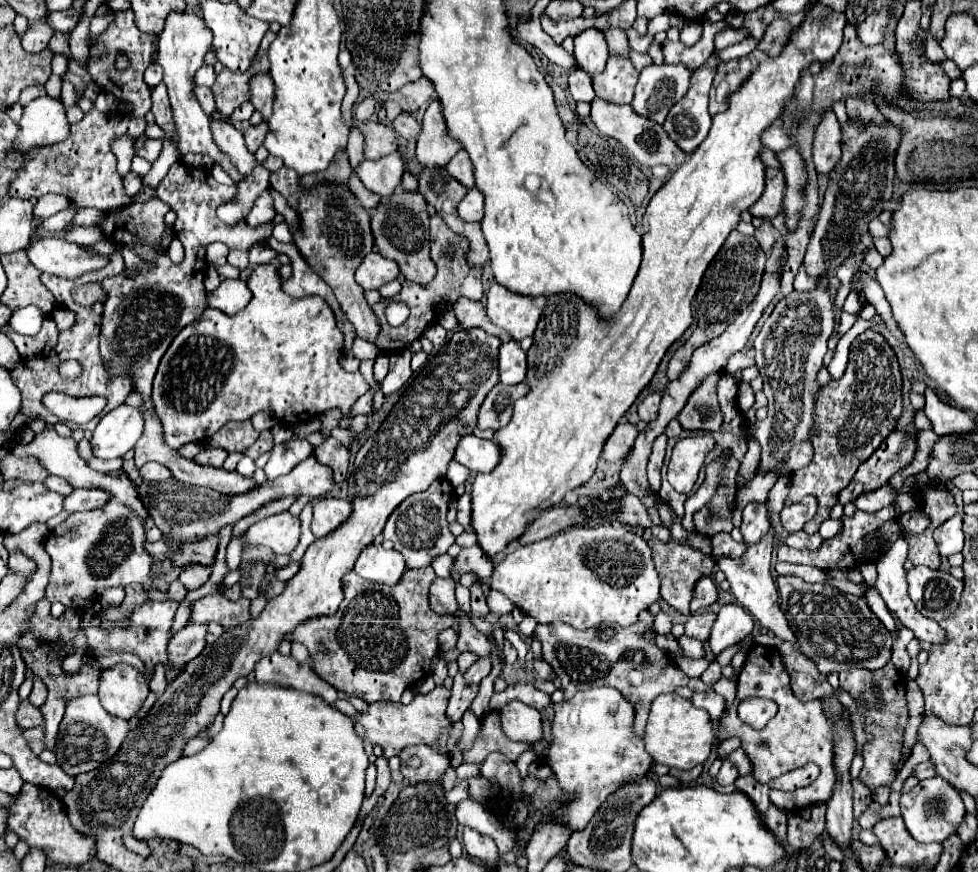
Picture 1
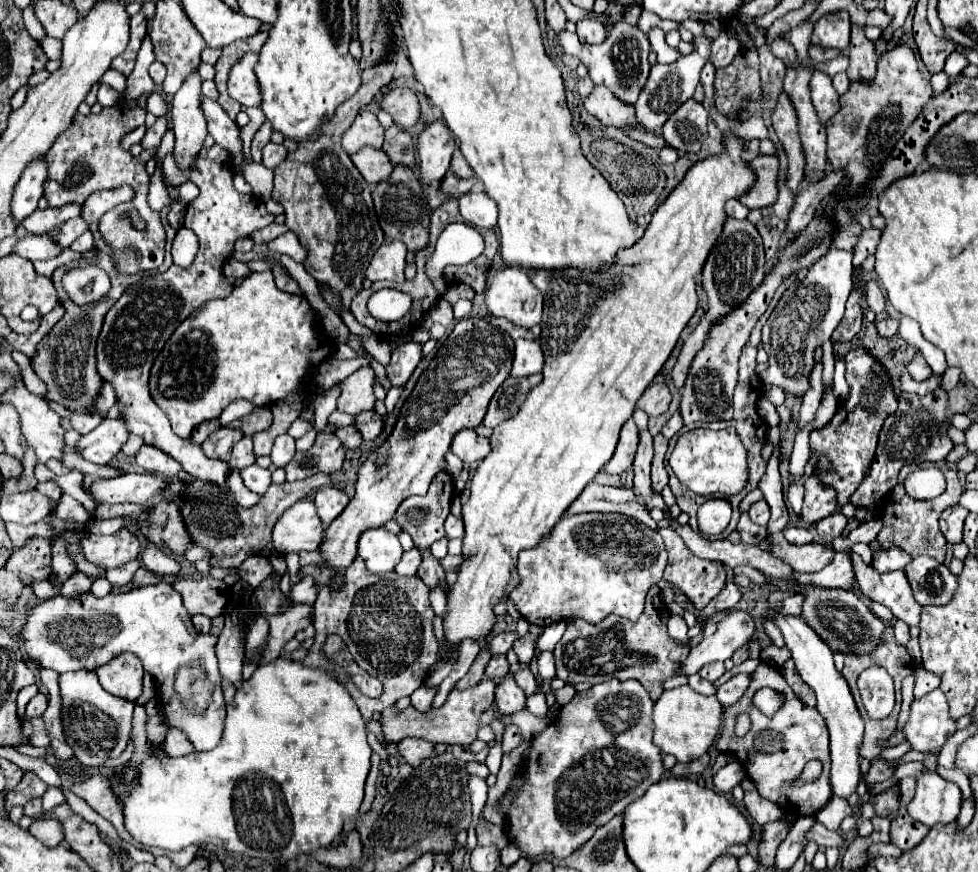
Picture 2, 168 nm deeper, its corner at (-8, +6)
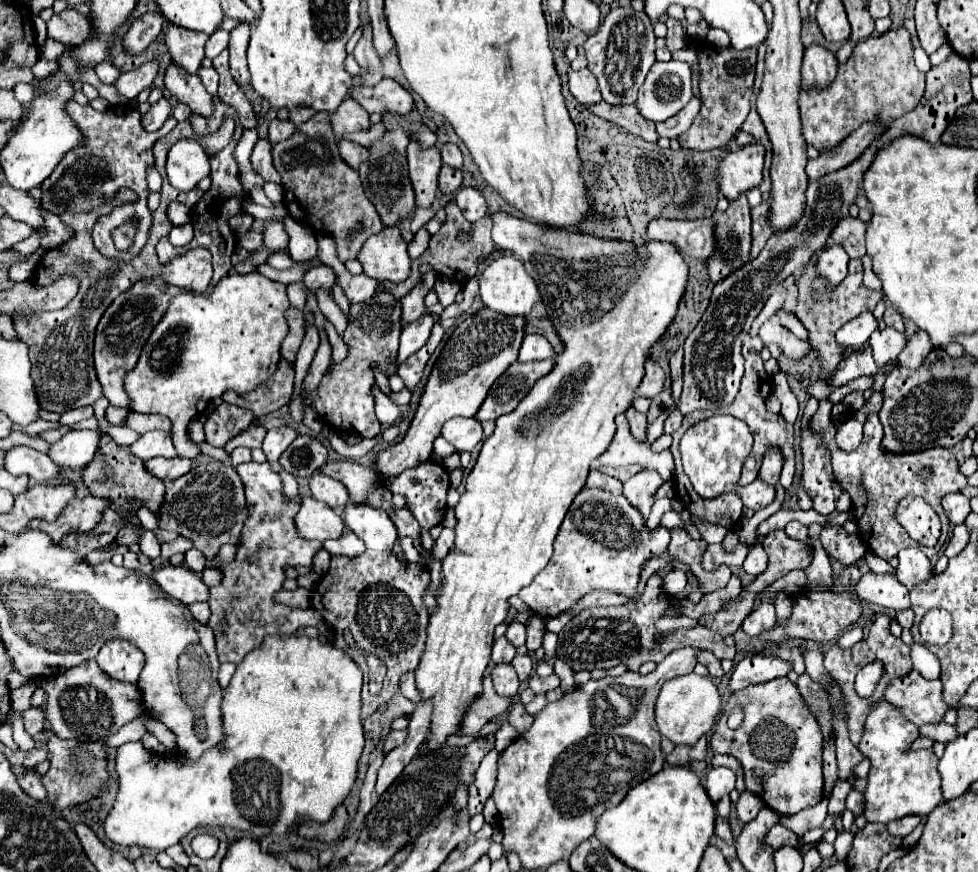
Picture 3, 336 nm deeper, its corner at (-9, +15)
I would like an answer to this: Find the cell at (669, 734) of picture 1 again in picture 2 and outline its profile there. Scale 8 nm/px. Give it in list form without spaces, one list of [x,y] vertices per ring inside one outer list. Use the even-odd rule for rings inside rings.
[[[689,685],[663,691],[653,709],[653,743],[663,751],[673,755],[679,763],[691,763],[709,751],[713,745],[719,725],[721,725],[721,705],[717,697],[705,697],[693,691]]]

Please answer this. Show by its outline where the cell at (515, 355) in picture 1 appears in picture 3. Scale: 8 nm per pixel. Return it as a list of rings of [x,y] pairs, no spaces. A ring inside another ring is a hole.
[[[526,334],[520,354],[518,354],[518,362],[534,362],[534,360],[546,360],[554,356],[554,348],[550,346],[550,342],[540,336],[540,334]]]

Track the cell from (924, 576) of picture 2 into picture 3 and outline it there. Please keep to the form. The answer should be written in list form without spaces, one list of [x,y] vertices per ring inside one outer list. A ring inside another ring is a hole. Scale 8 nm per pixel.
[[[904,548],[898,552],[898,560],[900,564],[896,568],[896,576],[908,590],[934,576],[934,568],[920,548]]]

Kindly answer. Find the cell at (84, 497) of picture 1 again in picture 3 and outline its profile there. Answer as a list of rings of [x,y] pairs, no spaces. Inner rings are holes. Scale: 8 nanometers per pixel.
[[[180,456],[178,458],[150,458],[144,464],[152,476],[158,476],[164,482],[174,482],[178,476],[190,472],[192,460],[180,458]]]

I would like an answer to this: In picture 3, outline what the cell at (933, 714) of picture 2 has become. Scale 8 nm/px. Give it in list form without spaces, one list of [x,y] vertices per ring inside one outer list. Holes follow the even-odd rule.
[[[916,670],[898,678],[886,690],[886,700],[900,708],[902,716],[916,724],[940,724],[946,714],[946,702],[942,700],[942,682],[926,680]]]

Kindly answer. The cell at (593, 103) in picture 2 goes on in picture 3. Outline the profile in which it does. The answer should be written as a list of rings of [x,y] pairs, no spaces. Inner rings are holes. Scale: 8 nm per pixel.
[[[584,68],[580,72],[570,70],[568,76],[570,76],[570,92],[580,104],[592,106],[592,104],[602,102],[602,96],[598,90],[598,80],[594,78],[594,74],[588,68]]]

